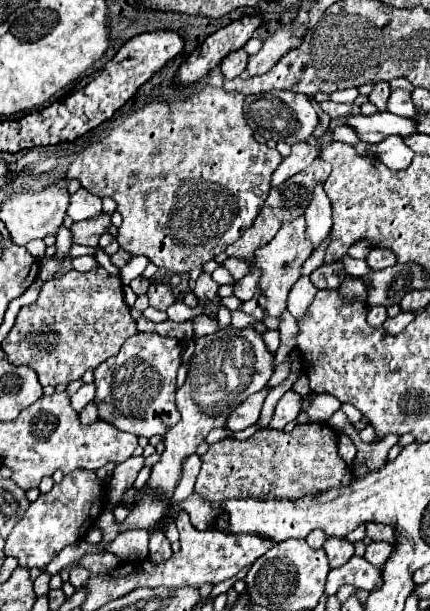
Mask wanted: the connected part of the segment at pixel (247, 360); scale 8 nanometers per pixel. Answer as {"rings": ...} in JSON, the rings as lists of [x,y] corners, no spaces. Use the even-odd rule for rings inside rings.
{"rings":[[[225,328],[215,334],[197,338],[195,344],[197,344],[197,348],[187,364],[187,380],[177,390],[177,410],[181,412],[181,420],[177,422],[175,428],[171,428],[165,434],[165,452],[161,454],[161,460],[151,468],[151,476],[141,492],[139,502],[135,502],[135,506],[131,508],[129,516],[123,522],[117,522],[113,512],[105,510],[97,520],[97,528],[103,534],[101,542],[91,544],[87,540],[79,540],[77,544],[71,544],[69,548],[65,548],[47,566],[47,572],[51,576],[57,574],[67,564],[79,562],[85,554],[105,552],[105,544],[109,544],[109,540],[113,540],[121,532],[135,530],[135,528],[143,528],[149,532],[157,530],[161,526],[163,518],[167,516],[169,500],[181,480],[185,458],[189,458],[191,454],[197,452],[197,446],[205,440],[205,436],[213,428],[225,428],[225,420],[229,420],[229,412],[233,412],[233,408],[237,408],[245,398],[249,398],[251,394],[265,388],[269,378],[275,372],[275,366],[273,366],[275,354],[267,348],[261,334],[253,328],[245,328],[245,330]],[[203,380],[207,386],[205,390],[203,390]]]}

